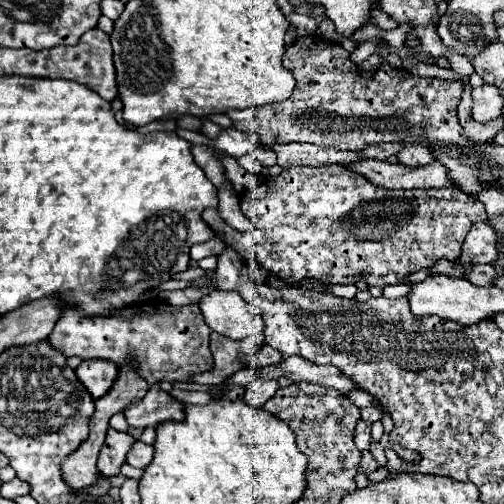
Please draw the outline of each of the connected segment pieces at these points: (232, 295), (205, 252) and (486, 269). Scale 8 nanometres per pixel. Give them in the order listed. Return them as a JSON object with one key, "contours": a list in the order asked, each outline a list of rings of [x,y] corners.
{"contours":[[[[214,290],[200,300],[200,310],[208,328],[230,340],[242,340],[264,332],[264,320],[258,306],[244,300],[238,292]]],[[[212,238],[212,240],[206,240],[198,246],[194,246],[190,250],[190,256],[192,256],[192,260],[200,260],[206,256],[220,256],[222,250],[224,250],[224,242],[220,242],[218,238]]],[[[472,264],[466,272],[466,280],[478,286],[490,286],[496,276],[498,276],[496,270],[492,270],[492,266],[486,266],[486,264]]]]}

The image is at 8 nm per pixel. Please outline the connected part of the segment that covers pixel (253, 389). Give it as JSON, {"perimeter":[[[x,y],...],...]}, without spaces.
{"perimeter":[[[254,380],[248,388],[246,388],[246,396],[244,400],[250,404],[250,406],[256,406],[258,408],[258,402],[266,402],[270,400],[278,390],[278,382],[276,380]]]}

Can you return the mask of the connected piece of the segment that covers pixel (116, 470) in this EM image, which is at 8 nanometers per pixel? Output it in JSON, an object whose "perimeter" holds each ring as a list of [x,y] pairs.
{"perimeter":[[[108,430],[106,442],[98,454],[98,470],[102,476],[112,478],[120,474],[120,466],[126,462],[126,454],[130,446],[134,444],[134,438],[130,434],[122,434],[116,430]]]}

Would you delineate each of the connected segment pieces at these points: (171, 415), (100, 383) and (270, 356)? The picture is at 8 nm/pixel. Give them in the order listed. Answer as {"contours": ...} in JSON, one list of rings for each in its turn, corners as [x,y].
{"contours":[[[[152,384],[148,394],[136,406],[128,408],[124,416],[132,428],[144,430],[148,426],[154,428],[162,422],[182,422],[184,404],[172,398],[160,384]]],[[[84,360],[78,368],[76,374],[82,380],[82,384],[90,390],[90,394],[98,400],[104,394],[108,394],[110,386],[118,378],[118,366],[112,362],[98,362],[98,360]]],[[[264,344],[256,353],[256,361],[253,362],[253,365],[265,367],[280,363],[282,359],[283,355],[278,350],[272,348],[268,344]]]]}

